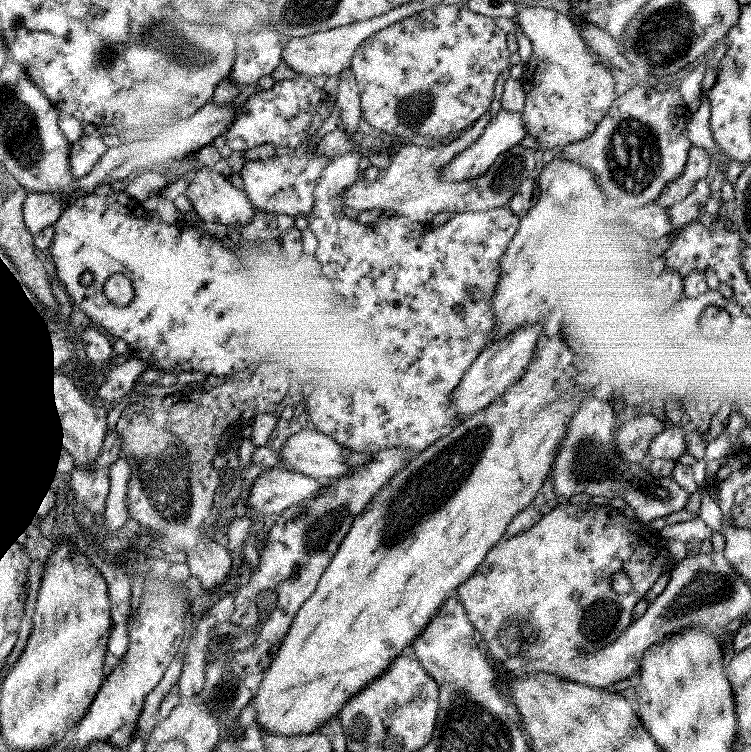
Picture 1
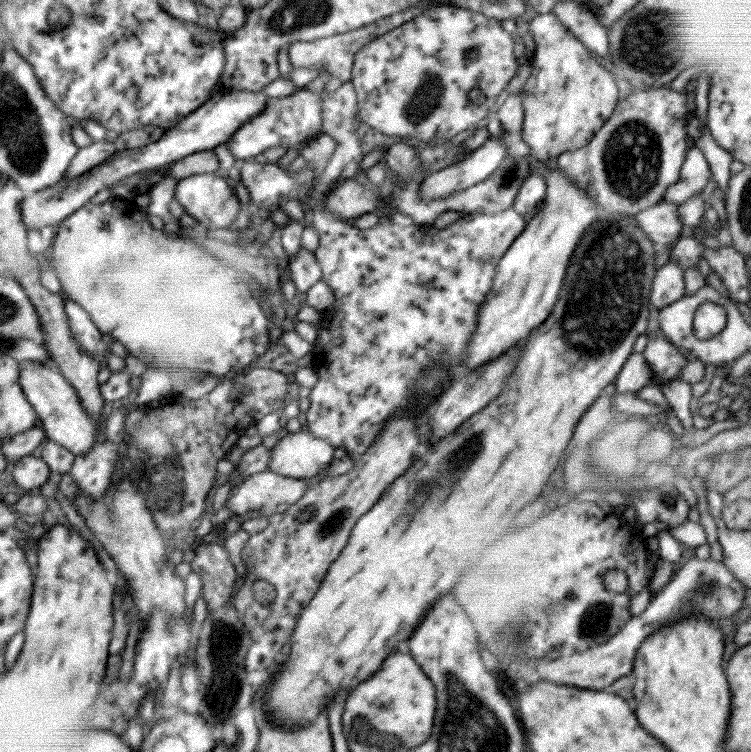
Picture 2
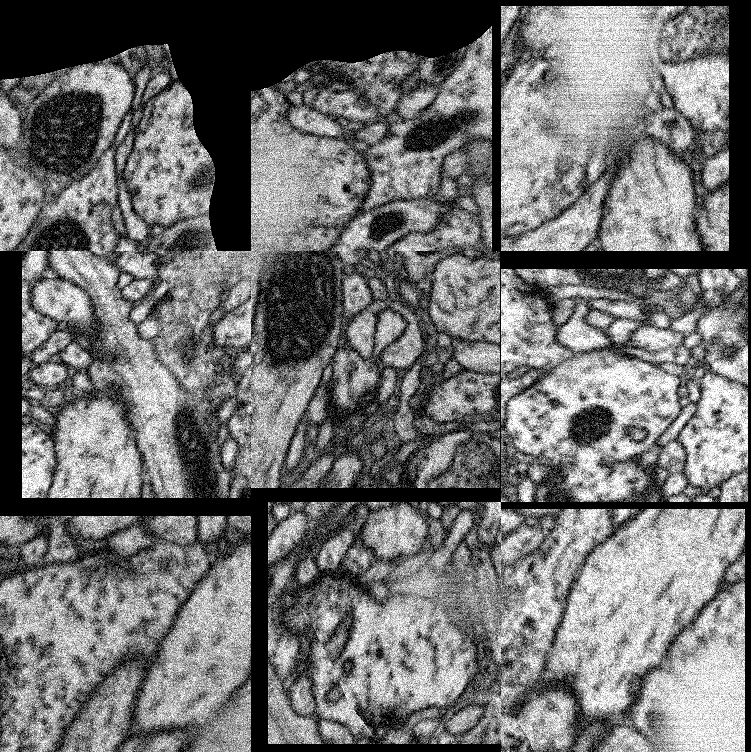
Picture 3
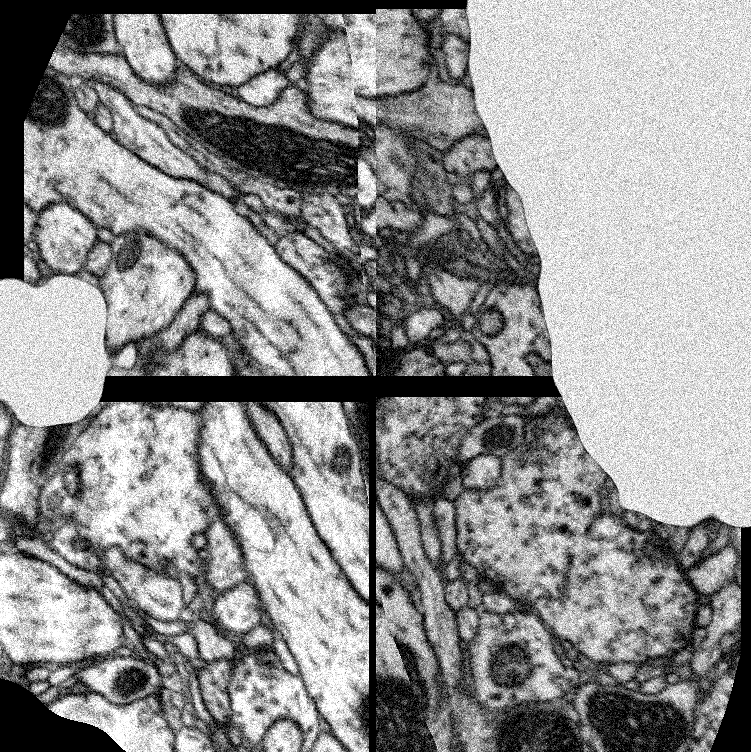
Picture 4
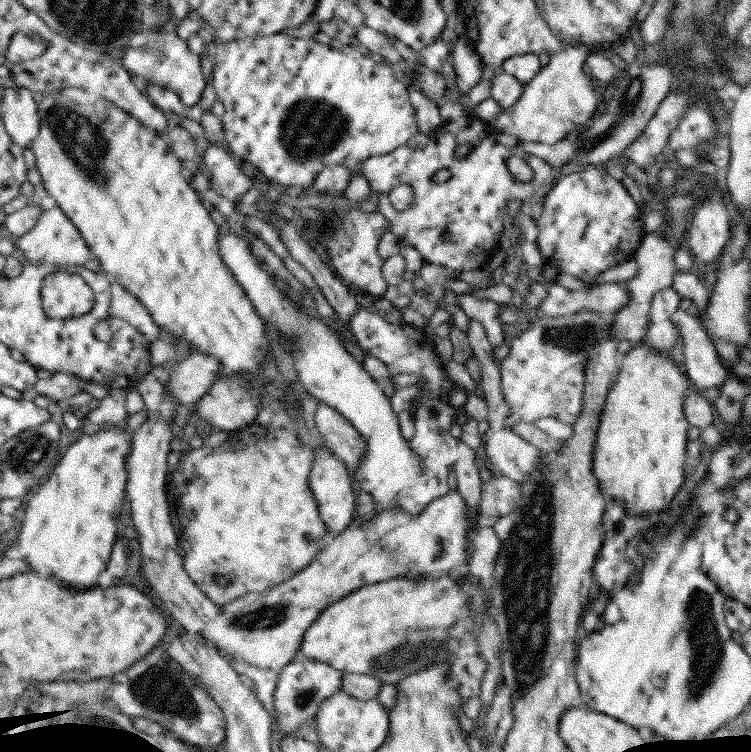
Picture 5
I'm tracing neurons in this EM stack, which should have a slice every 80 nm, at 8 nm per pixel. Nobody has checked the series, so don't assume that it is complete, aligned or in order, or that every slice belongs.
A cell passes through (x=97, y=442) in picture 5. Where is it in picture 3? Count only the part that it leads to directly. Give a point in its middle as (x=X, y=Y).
(x=649, y=237)

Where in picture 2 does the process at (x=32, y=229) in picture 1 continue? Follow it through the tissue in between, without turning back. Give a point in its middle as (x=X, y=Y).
(x=222, y=115)

